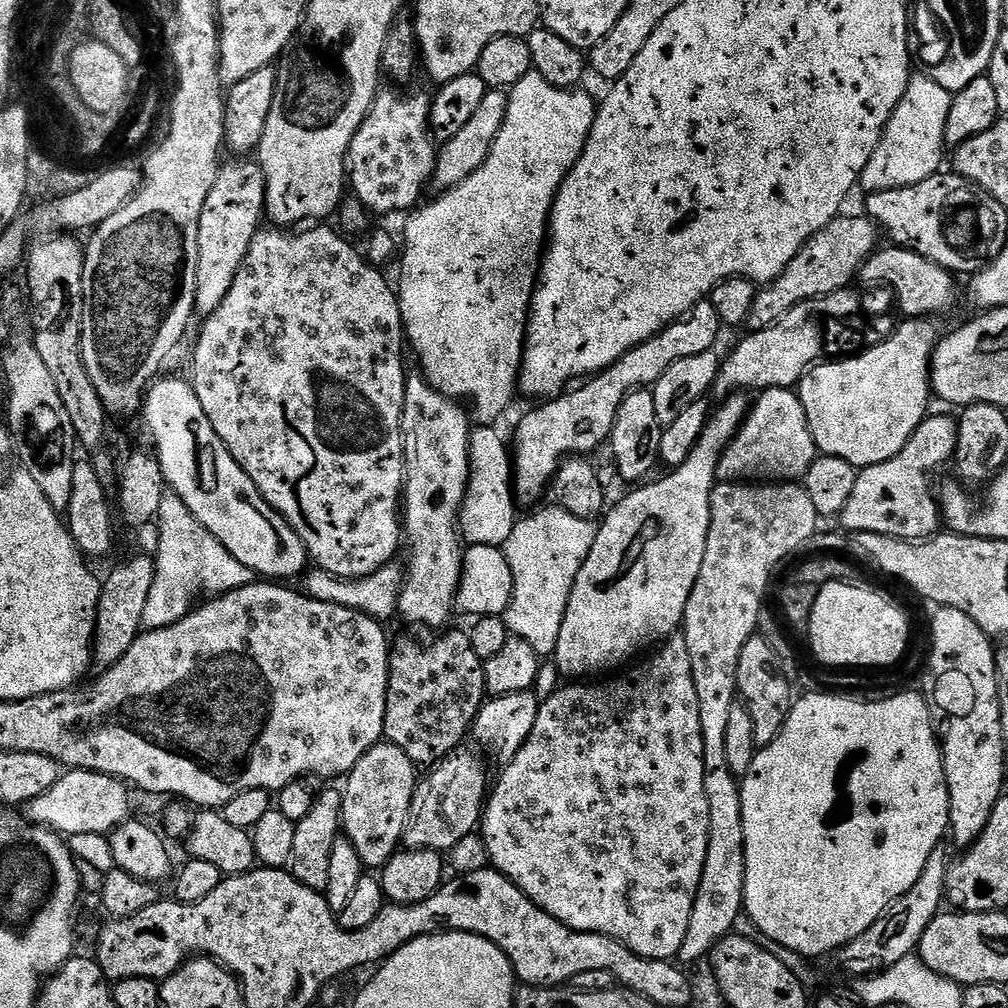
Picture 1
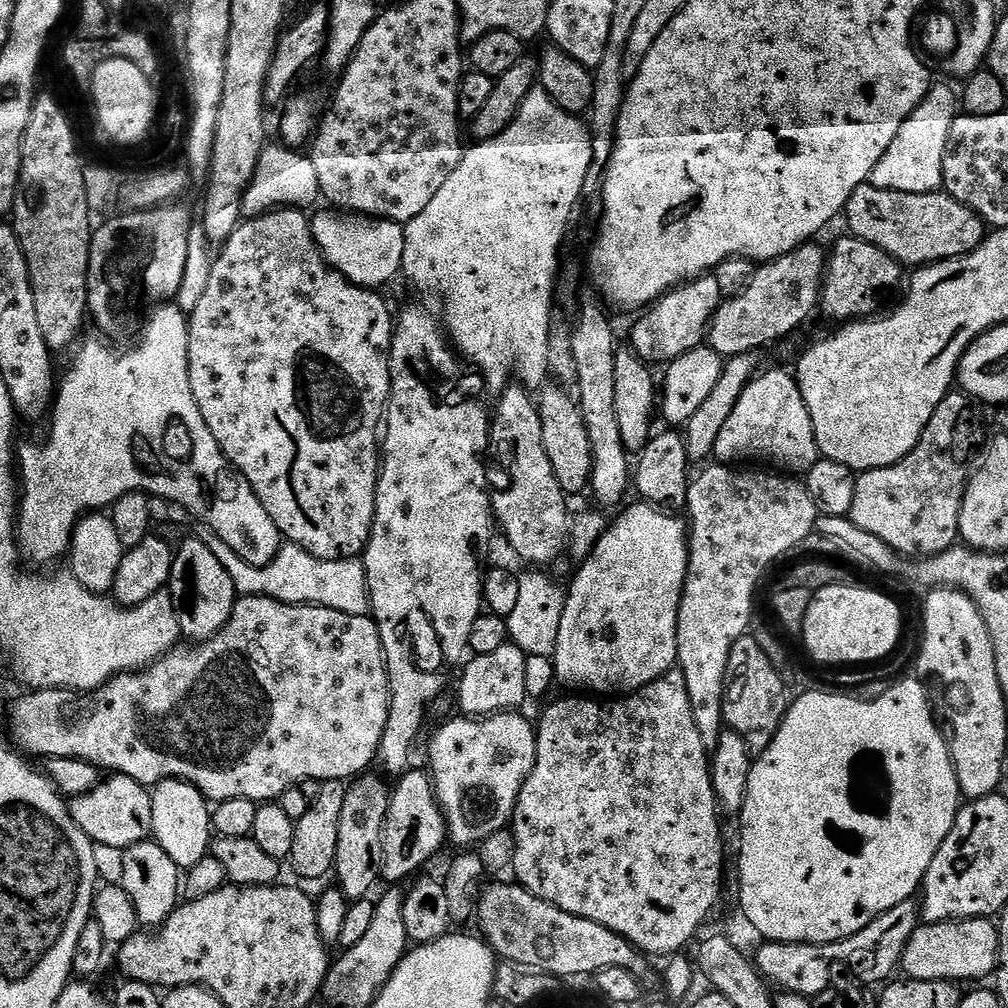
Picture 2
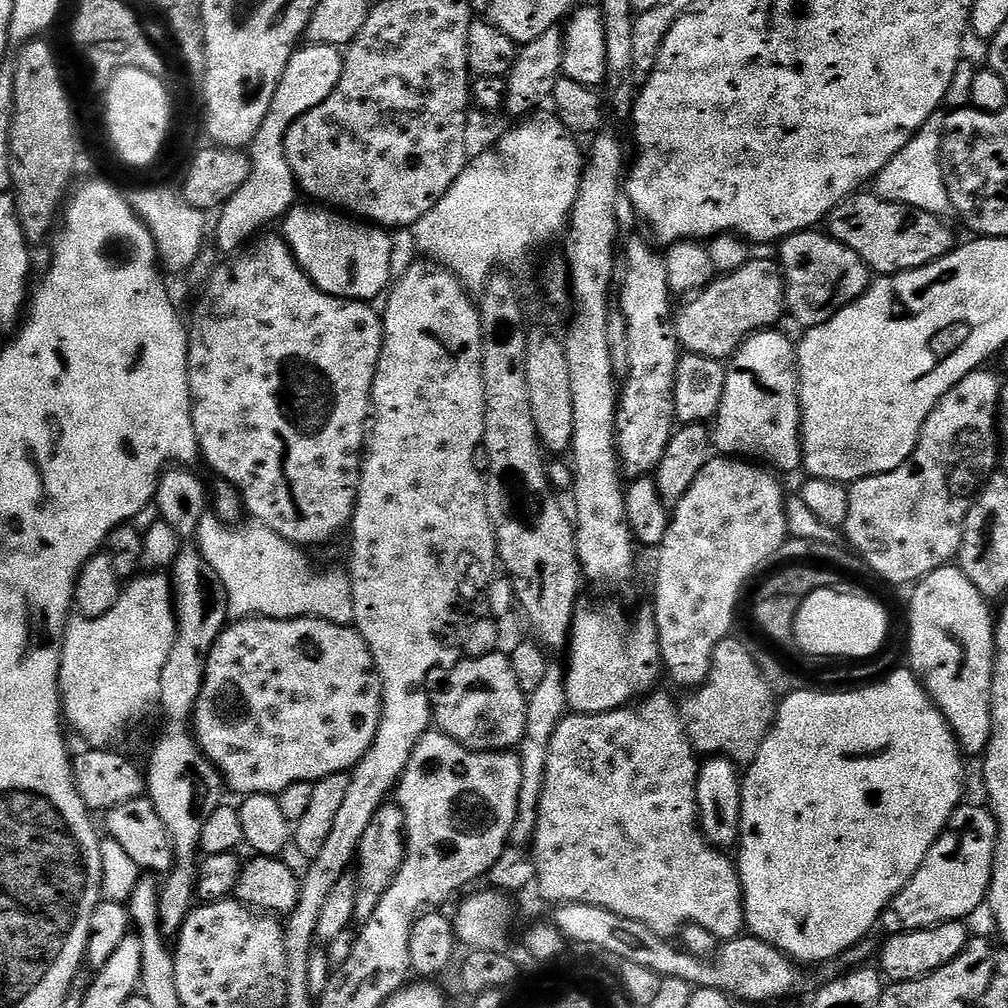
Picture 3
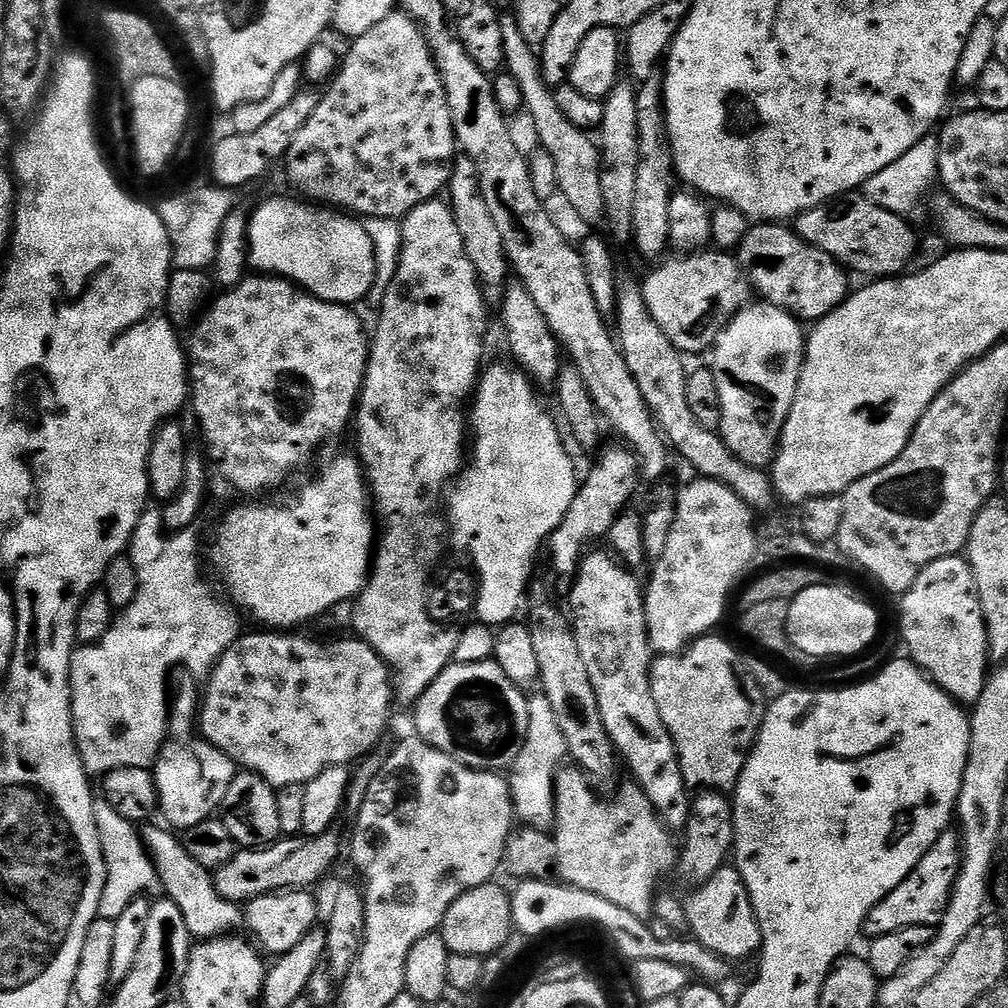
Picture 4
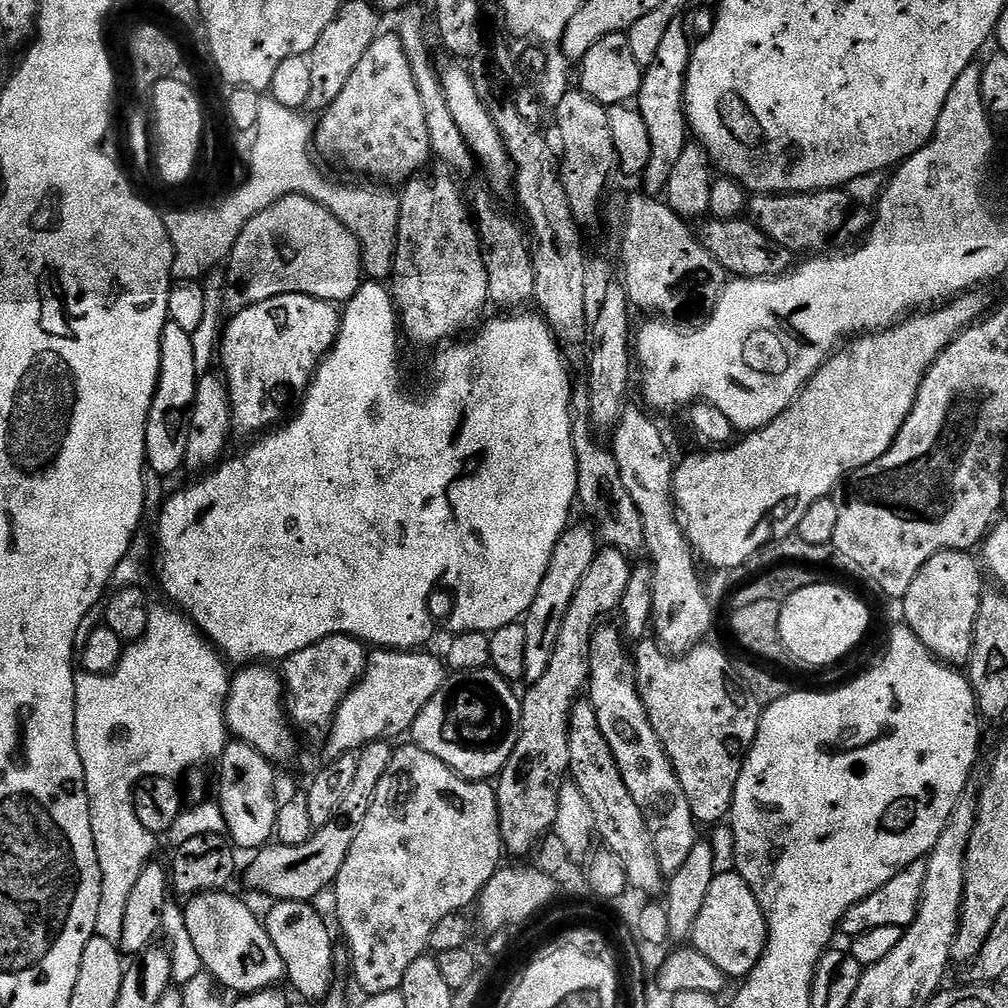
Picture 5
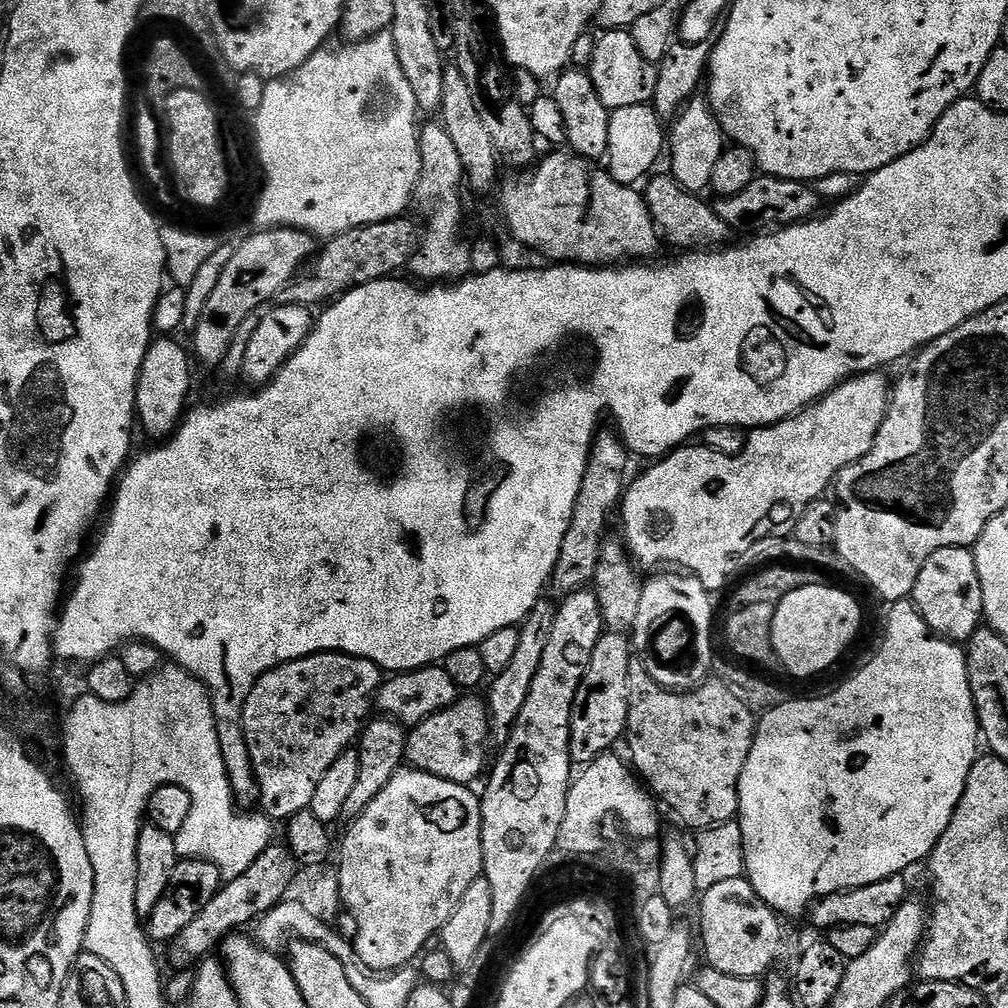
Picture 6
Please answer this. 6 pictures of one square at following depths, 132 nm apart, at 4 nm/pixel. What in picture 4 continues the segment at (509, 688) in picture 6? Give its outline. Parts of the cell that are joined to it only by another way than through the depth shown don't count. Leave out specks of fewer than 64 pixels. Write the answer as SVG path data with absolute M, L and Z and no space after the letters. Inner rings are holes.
M615 443L609 448L604 446L599 449L600 464L594 465L588 477L579 481L574 502L570 502L570 510L566 510L566 518L562 518L562 522L552 532L552 568L560 576L575 577L580 569L580 561L595 545L592 543L607 537L620 513L631 505L628 503L636 492L636 483L641 483L640 463L636 461L636 453L623 443Z

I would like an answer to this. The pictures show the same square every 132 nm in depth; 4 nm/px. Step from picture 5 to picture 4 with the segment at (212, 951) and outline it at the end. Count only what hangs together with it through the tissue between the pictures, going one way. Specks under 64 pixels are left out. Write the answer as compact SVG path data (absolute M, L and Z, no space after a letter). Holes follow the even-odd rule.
M167 827L147 828L143 829L142 839L152 865L156 867L156 875L161 880L163 895L182 910L193 938L197 941L216 940L219 936L235 933L239 929L236 927L241 927L242 924L241 905L231 904L222 898L222 894L218 894L213 873L190 858L183 839L175 831Z

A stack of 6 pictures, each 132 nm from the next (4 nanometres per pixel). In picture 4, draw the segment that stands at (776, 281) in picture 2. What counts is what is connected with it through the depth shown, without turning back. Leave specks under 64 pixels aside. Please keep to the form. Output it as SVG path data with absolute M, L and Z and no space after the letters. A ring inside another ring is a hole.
M697 250L679 258L665 259L656 266L661 268L643 277L645 305L654 323L681 354L704 352L707 348L709 351L724 327L749 303L750 281L739 263L724 250Z

